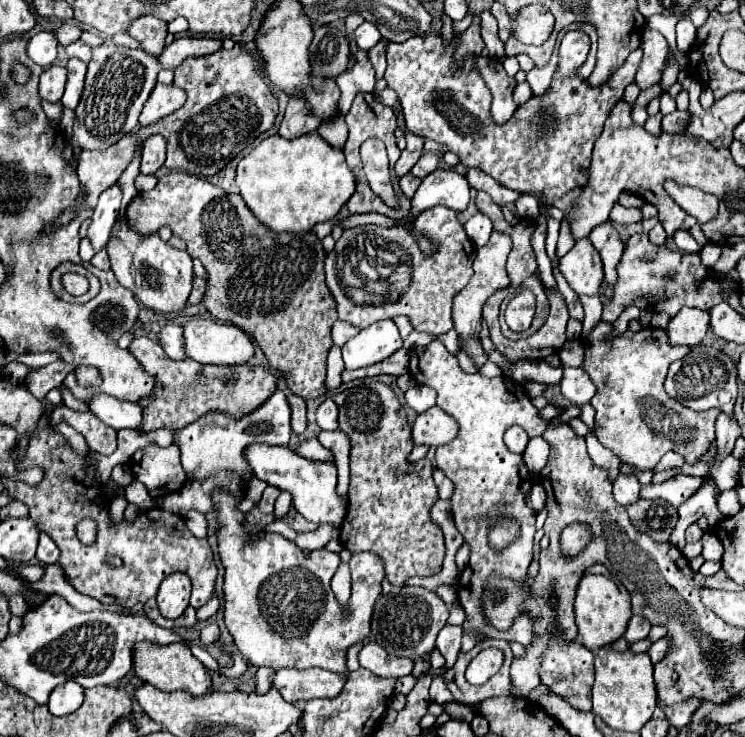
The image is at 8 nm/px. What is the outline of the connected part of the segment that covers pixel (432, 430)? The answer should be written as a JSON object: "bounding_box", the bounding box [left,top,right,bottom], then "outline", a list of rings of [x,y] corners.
{"bounding_box":[412,406,458,446],"outline":[[[438,406],[428,408],[426,412],[418,414],[412,424],[412,442],[426,444],[426,446],[440,446],[446,444],[458,434],[458,426],[450,414],[442,412]]]}

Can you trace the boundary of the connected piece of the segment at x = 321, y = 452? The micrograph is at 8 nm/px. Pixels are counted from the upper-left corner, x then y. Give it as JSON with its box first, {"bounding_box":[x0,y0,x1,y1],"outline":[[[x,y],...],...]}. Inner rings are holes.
{"bounding_box":[296,438,334,462],"outline":[[[316,438],[302,442],[302,444],[296,448],[296,452],[298,452],[300,456],[306,456],[308,460],[316,460],[316,462],[334,462],[334,454],[332,454],[328,448],[324,448]]]}

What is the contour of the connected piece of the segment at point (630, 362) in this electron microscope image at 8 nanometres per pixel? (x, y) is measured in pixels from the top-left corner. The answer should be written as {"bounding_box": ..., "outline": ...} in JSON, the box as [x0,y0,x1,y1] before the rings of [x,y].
{"bounding_box":[582,320,720,470],"outline":[[[600,320],[592,328],[592,332],[584,336],[582,370],[590,376],[590,380],[596,386],[596,396],[590,400],[590,404],[596,410],[596,426],[594,426],[596,438],[602,442],[602,446],[610,448],[620,458],[620,462],[632,464],[638,470],[654,470],[660,458],[670,450],[680,452],[688,464],[694,464],[708,450],[708,444],[714,442],[714,422],[720,410],[712,408],[706,412],[694,412],[684,408],[680,402],[672,400],[664,392],[664,378],[670,364],[674,360],[684,358],[690,352],[690,348],[670,344],[670,338],[662,328],[648,326],[648,328],[642,328],[640,332],[626,330],[624,334],[618,334],[618,336],[612,336],[612,332],[614,332],[614,326],[610,322]]]}

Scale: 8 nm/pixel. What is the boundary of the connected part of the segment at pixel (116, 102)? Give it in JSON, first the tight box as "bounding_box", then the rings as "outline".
{"bounding_box":[72,44,164,150],"outline":[[[100,44],[92,48],[86,86],[76,108],[72,140],[82,150],[106,150],[122,136],[130,134],[138,126],[138,116],[156,86],[156,76],[160,70],[164,70],[160,58],[154,58],[142,50],[116,44]]]}

